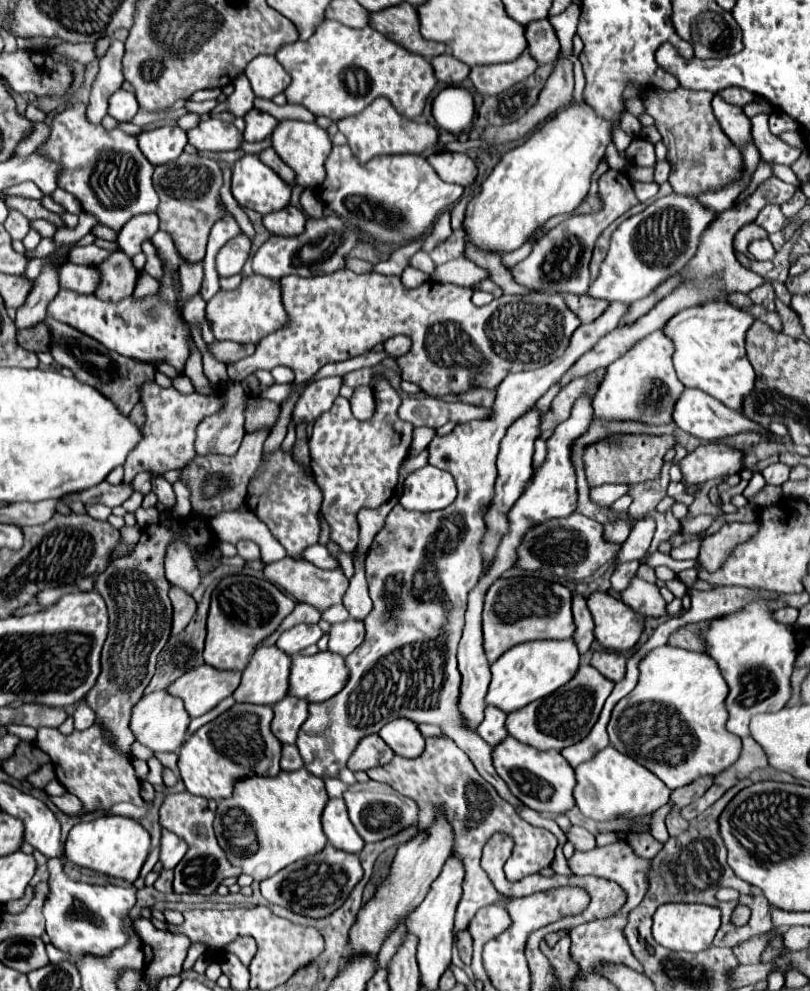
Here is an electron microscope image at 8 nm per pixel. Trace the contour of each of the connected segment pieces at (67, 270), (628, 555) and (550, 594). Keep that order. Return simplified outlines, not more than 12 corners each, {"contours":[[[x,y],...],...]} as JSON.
{"contours":[[[65,262],[57,268],[59,288],[91,294],[99,270]],[[651,518],[635,524],[615,566],[647,554],[655,532]],[[537,576],[499,578],[483,608],[493,664],[531,640],[575,630],[571,590]]]}

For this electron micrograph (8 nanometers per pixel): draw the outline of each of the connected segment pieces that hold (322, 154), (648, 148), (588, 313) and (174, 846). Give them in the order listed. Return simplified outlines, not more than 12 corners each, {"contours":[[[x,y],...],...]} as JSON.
{"contours":[[[281,120],[271,146],[295,170],[315,188],[331,152],[327,130]],[[635,137],[627,158],[639,166],[655,166],[655,146]],[[561,294],[569,310],[587,324],[605,308],[607,300]],[[161,832],[159,862],[175,868],[187,846],[175,834]]]}

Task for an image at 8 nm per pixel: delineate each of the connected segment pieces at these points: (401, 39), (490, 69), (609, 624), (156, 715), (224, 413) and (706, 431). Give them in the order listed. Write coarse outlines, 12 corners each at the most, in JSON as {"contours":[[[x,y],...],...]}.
{"contours":[[[409,2],[371,12],[369,26],[423,58],[447,50],[419,34]],[[523,52],[513,62],[475,66],[471,82],[495,96],[529,78],[537,62]],[[593,592],[587,608],[595,640],[631,650],[643,616],[607,592]],[[143,694],[129,728],[153,752],[177,752],[191,718],[183,700]],[[221,384],[223,406],[197,426],[199,456],[233,456],[245,436],[247,394]],[[685,388],[673,422],[681,430],[719,440],[755,432],[775,444],[789,436],[769,430],[719,404],[713,396]]]}

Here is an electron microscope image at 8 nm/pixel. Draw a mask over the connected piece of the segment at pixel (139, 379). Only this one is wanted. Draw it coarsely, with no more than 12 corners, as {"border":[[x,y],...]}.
{"border":[[57,322],[49,354],[123,414],[155,378],[151,364],[123,358]]}

